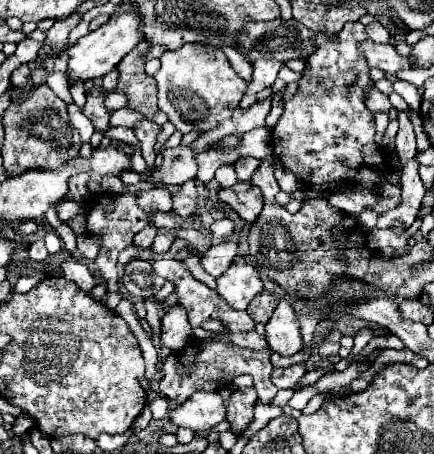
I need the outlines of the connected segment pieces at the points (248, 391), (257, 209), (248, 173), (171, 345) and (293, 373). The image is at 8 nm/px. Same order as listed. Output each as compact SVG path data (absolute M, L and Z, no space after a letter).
M253 387L235 389L227 405L227 421L233 427L233 433L245 429L253 421L253 405L257 401L257 391Z
M237 183L219 191L219 199L229 203L243 221L253 223L263 209L263 195L253 183Z
M241 157L235 163L235 171L237 171L239 181L251 181L251 177L259 169L259 165L261 165L261 161L255 159L255 157Z
M175 305L165 317L161 319L161 343L165 349L179 353L179 349L185 349L195 339L193 329L187 321L187 313L181 305Z
M291 365L285 369L273 369L271 381L279 387L279 389L293 389L293 385L307 373L305 365Z

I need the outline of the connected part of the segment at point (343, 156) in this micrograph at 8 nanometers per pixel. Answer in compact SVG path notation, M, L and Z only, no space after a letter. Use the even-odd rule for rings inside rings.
M347 23L339 33L327 35L327 33L315 33L315 49L311 57L305 61L305 69L299 79L299 89L291 101L285 103L285 111L279 117L277 125L273 127L273 155L293 171L301 181L310 181L313 185L322 186L331 181L357 181L361 189L369 189L377 185L375 193L379 195L379 203L373 207L375 211L383 213L387 209L395 209L401 201L401 187L391 185L385 174L388 168L383 151L379 151L373 135L375 135L375 121L373 115L369 113L365 99L367 99L367 89L373 83L369 75L369 65L367 59L359 53L359 43L367 41L369 35L365 33L363 23Z

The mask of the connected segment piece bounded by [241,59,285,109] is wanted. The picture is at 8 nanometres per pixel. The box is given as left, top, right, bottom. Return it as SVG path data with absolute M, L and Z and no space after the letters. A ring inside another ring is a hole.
M259 59L259 61L253 63L253 83L247 89L247 93L243 95L243 101L241 101L243 109L247 109L249 105L253 105L257 101L257 93L259 91L263 91L265 87L269 87L269 85L275 83L277 73L279 73L279 69L283 65L285 63L275 61L275 59Z

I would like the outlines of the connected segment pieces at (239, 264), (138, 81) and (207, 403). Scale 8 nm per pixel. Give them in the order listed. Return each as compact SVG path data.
M235 259L231 269L227 269L217 279L217 293L223 297L231 309L243 311L251 303L251 299L263 291L263 281L259 271L247 259Z
M141 41L131 53L119 62L119 85L117 91L129 95L129 107L135 111L141 111L147 119L165 125L167 115L157 107L157 85L155 79L149 77L143 69L145 61L143 55L147 53L149 43Z
M199 391L193 393L183 405L171 409L169 419L177 427L199 431L209 431L225 419L225 405L219 393L215 391Z

